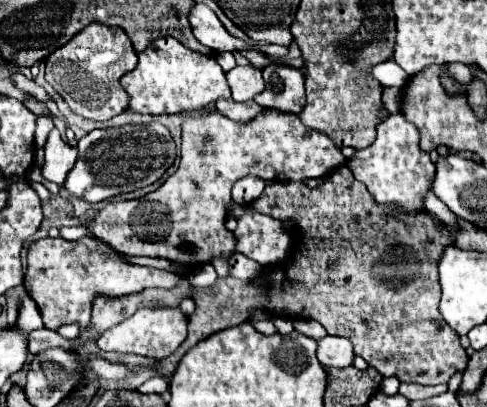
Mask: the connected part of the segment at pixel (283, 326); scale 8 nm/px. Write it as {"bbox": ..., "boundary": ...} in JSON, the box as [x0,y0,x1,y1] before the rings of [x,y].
{"bbox":[271,316,294,335],"boundary":[[[275,316],[272,317],[271,320],[275,325],[277,332],[281,335],[290,335],[290,333],[294,330],[293,321],[289,318]]]}

